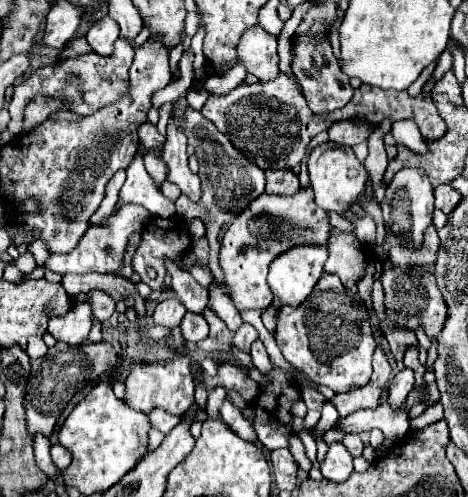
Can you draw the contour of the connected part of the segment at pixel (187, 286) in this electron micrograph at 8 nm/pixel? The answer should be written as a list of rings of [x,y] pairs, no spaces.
[[[165,259],[163,265],[165,265],[167,273],[169,273],[171,279],[173,279],[173,291],[177,293],[177,297],[181,297],[181,301],[185,303],[187,309],[201,313],[201,311],[207,307],[207,301],[209,301],[209,299],[207,299],[207,289],[201,287],[201,285],[191,277],[189,271],[177,267],[177,263],[173,263],[171,259]]]

